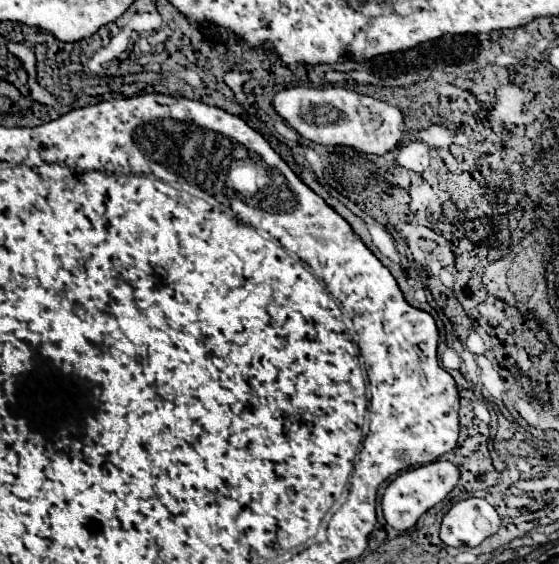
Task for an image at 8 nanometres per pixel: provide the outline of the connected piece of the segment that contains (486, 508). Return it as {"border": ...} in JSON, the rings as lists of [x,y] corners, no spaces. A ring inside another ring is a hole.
{"border":[[[485,498],[455,502],[441,524],[441,540],[447,546],[479,546],[497,532],[501,520]]]}

